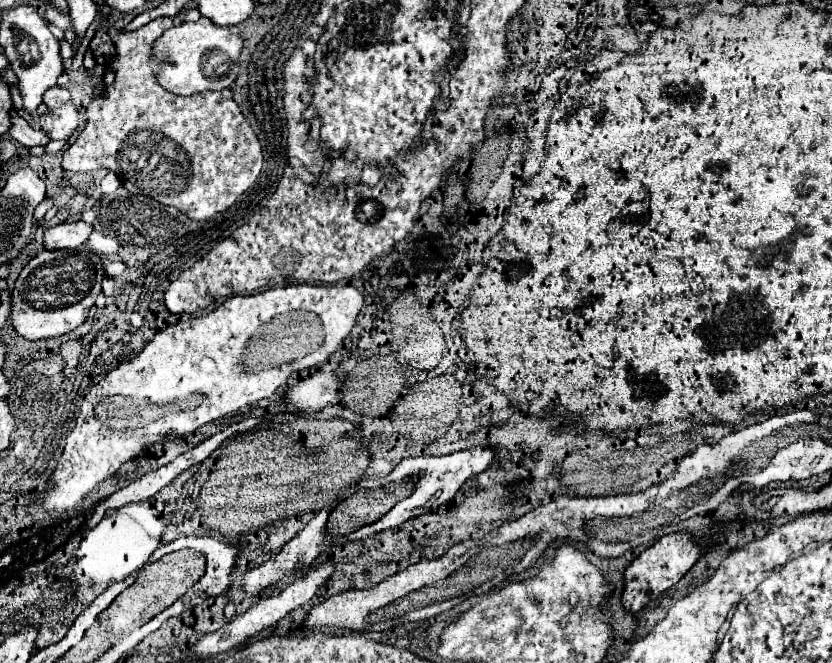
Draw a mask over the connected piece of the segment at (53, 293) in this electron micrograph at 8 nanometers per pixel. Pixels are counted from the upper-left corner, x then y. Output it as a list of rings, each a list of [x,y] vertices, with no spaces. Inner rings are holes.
[[[80,247],[80,251],[42,251],[32,257],[14,283],[12,323],[16,333],[26,337],[28,341],[40,341],[60,337],[82,325],[102,289],[100,283],[106,277],[104,267],[98,267],[98,261],[100,257],[88,247]]]

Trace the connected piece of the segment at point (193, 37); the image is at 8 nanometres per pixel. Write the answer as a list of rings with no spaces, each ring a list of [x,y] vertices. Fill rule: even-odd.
[[[202,17],[194,23],[182,23],[164,31],[154,45],[152,69],[158,73],[158,83],[174,95],[196,95],[202,91],[232,89],[240,73],[240,51],[244,39],[232,27],[218,27],[210,19]]]

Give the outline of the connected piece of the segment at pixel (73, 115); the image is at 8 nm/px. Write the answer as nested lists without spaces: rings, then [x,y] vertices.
[[[72,103],[60,109],[48,109],[40,115],[40,129],[44,129],[52,139],[68,139],[78,127],[78,109]]]

